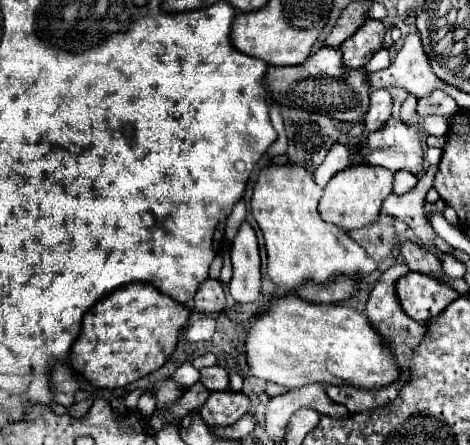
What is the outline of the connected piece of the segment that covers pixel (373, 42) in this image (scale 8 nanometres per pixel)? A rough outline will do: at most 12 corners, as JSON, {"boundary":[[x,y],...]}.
{"boundary":[[368,20],[340,50],[344,66],[364,68],[384,46],[386,26]]}

